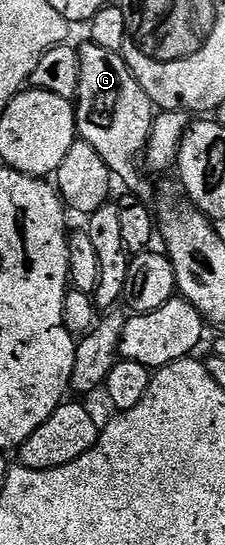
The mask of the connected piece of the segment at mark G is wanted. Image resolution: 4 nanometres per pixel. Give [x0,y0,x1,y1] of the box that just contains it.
[76,41,156,201]

